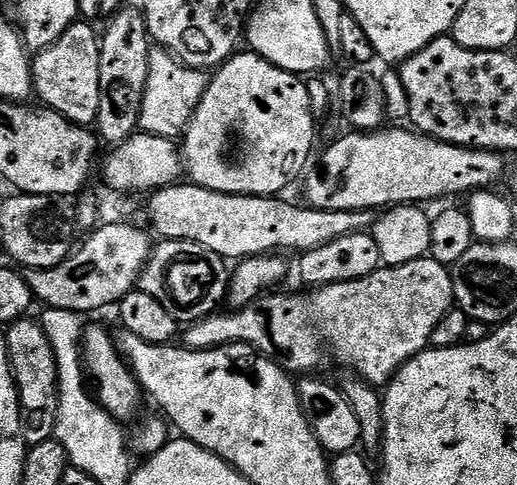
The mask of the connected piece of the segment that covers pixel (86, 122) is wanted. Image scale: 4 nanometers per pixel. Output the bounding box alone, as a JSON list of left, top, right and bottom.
[32,20,101,128]

